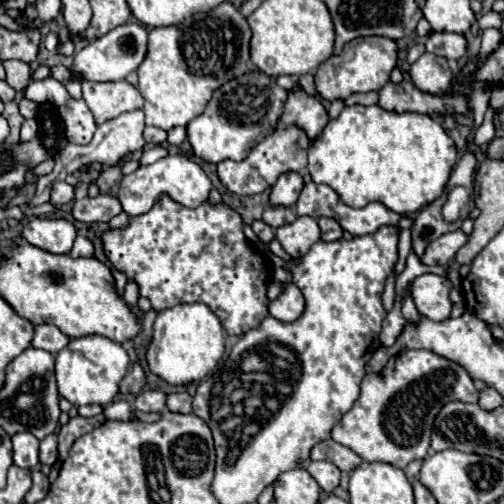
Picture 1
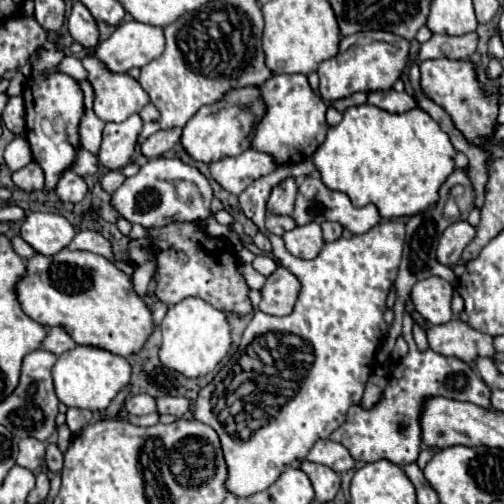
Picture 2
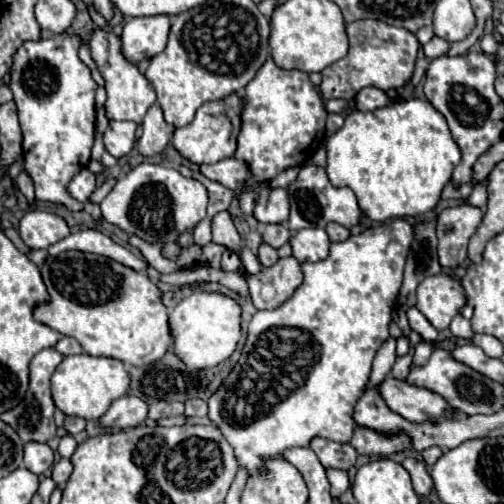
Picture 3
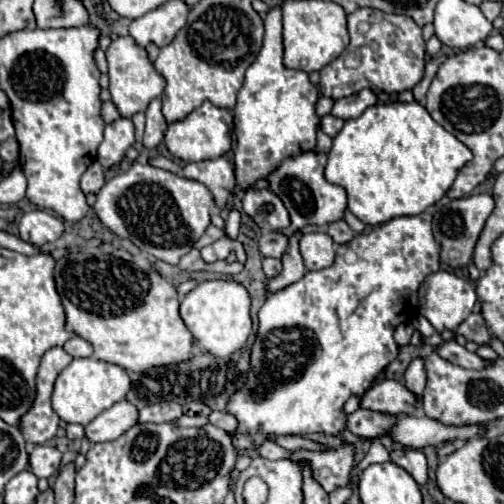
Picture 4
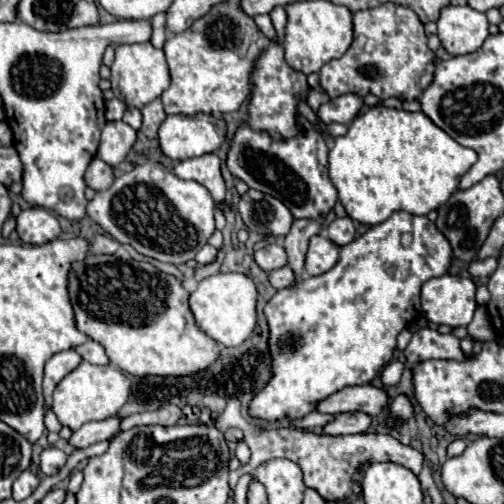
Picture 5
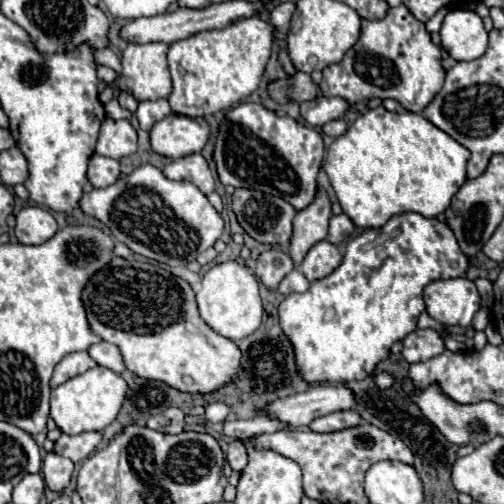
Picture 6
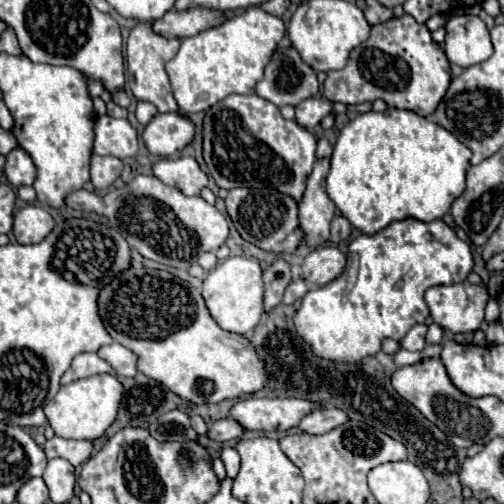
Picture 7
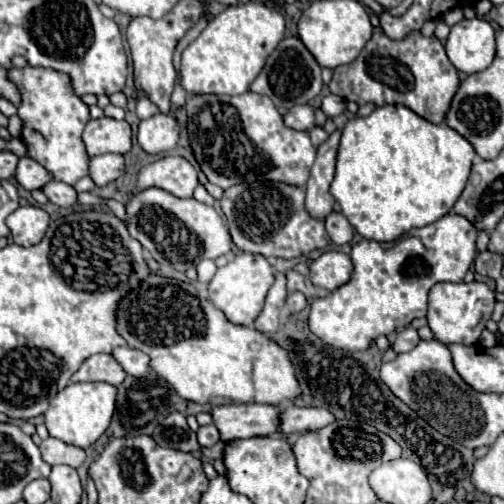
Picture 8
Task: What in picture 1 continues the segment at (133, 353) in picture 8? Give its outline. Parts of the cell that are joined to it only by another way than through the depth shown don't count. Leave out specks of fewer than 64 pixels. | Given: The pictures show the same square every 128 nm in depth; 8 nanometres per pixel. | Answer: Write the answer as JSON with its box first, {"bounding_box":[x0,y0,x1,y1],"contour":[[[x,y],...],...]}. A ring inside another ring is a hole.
{"bounding_box":[32,324,70,354],"contour":[[[40,324],[34,326],[34,338],[32,338],[32,348],[42,348],[50,354],[58,354],[66,344],[70,342],[70,338],[66,334],[62,334],[56,326],[52,324]]]}

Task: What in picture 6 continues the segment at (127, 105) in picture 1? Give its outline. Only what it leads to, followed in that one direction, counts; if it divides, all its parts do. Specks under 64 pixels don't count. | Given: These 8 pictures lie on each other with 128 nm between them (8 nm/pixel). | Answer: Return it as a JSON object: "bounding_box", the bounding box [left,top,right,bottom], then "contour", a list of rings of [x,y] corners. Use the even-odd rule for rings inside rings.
{"bounding_box":[118,44,172,100],"contour":[[[128,44],[122,52],[122,72],[118,76],[118,88],[132,94],[136,100],[168,98],[172,92],[172,80],[166,62],[168,44]]]}

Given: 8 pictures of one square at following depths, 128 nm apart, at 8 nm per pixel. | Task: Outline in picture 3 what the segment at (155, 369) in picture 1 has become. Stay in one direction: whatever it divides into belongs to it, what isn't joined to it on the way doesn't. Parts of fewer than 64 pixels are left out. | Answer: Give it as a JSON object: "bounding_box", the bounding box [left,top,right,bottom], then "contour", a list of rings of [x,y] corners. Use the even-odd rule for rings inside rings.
{"bounding_box":[168,292,240,370],"contour":[[[192,292],[178,302],[168,316],[170,336],[174,354],[184,362],[186,368],[206,370],[226,362],[240,340],[240,306],[216,292]]]}

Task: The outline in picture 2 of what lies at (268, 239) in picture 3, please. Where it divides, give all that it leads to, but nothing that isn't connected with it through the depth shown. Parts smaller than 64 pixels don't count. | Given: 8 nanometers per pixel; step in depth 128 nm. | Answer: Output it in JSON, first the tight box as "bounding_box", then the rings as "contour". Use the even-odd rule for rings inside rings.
{"bounding_box":[266,214,296,236],"contour":[[[268,214],[266,216],[266,230],[270,234],[276,234],[276,236],[282,236],[284,232],[296,228],[296,222],[292,216],[278,216],[278,214]]]}

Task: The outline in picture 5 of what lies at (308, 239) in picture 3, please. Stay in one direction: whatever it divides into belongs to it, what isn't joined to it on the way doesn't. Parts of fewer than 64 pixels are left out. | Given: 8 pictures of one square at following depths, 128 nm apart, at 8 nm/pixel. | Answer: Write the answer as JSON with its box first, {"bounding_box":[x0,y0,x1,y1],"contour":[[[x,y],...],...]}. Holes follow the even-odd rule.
{"bounding_box":[306,236,338,276],"contour":[[[312,236],[306,254],[306,272],[310,276],[318,276],[328,272],[338,260],[338,246],[324,236]]]}

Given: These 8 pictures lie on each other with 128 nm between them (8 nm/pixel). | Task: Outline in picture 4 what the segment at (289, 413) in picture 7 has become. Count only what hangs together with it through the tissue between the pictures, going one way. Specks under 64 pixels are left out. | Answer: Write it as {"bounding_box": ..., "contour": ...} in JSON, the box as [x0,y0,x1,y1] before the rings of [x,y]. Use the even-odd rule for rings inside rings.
{"bounding_box":[362,380,420,414],"contour":[[[384,380],[366,392],[362,408],[372,408],[388,414],[414,414],[420,408],[416,394],[412,394],[404,382]]]}

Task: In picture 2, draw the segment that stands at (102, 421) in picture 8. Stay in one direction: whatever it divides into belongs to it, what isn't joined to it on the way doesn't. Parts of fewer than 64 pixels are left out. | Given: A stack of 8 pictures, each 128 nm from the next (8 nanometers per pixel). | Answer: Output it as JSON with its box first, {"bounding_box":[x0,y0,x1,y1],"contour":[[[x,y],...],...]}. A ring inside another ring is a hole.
{"bounding_box":[52,346,130,412],"contour":[[[76,346],[58,358],[52,370],[52,378],[58,400],[68,408],[88,408],[92,412],[102,412],[108,408],[120,388],[130,382],[130,372],[130,364],[124,356],[96,346]]]}

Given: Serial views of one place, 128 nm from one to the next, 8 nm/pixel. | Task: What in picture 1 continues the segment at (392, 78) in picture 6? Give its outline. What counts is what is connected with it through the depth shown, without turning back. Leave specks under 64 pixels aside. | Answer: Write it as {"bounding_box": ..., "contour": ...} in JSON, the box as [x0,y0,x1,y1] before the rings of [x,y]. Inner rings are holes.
{"bounding_box":[316,36,398,100],"contour":[[[364,36],[348,42],[338,56],[330,56],[316,72],[316,90],[324,100],[346,100],[354,92],[370,92],[380,90],[388,80],[390,72],[396,66],[398,48],[396,42],[384,36]]]}

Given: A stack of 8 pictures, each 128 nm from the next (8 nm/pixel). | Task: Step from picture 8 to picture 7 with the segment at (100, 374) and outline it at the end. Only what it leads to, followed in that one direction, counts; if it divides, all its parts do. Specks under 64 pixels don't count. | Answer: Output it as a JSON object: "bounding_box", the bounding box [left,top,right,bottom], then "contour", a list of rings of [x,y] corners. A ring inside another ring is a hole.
{"bounding_box":[60,352,114,384],"contour":[[[82,352],[78,354],[70,368],[62,374],[60,382],[62,384],[68,384],[72,380],[78,380],[78,378],[88,378],[88,376],[94,376],[94,374],[100,374],[100,372],[108,372],[108,374],[114,374],[112,368],[108,368],[108,362],[106,360],[100,360],[100,356],[96,356],[94,352]]]}

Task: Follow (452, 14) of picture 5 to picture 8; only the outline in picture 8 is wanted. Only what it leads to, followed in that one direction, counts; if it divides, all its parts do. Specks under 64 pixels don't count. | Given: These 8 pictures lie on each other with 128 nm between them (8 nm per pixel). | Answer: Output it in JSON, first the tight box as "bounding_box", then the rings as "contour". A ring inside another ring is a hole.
{"bounding_box":[444,20,496,74],"contour":[[[460,20],[450,28],[444,44],[450,62],[464,74],[480,72],[492,64],[496,54],[494,28],[486,20]]]}

